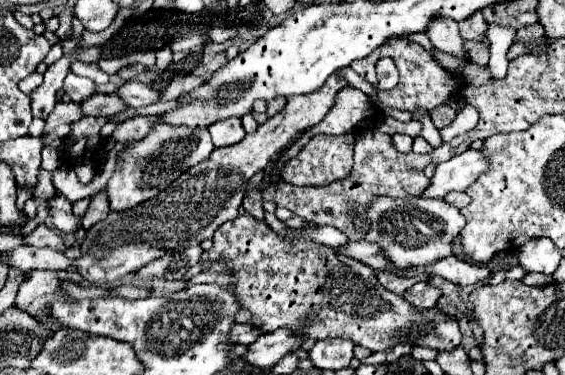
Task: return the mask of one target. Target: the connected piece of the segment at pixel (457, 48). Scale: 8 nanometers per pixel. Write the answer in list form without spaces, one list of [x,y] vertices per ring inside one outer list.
[[[435,19],[427,31],[429,39],[433,41],[433,45],[443,51],[449,53],[461,61],[469,59],[469,53],[465,49],[465,39],[459,33],[459,25],[451,19]]]

